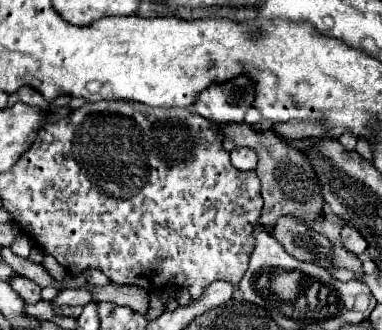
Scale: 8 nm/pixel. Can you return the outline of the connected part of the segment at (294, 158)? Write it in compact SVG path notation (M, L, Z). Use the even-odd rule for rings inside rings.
M218 123L218 133L224 139L234 141L236 147L240 147L240 145L250 147L250 149L254 149L258 153L256 173L258 173L258 177L262 181L262 199L264 199L264 209L262 209L260 221L262 221L262 225L266 225L266 231L282 215L294 215L296 219L308 223L310 219L314 219L314 217L318 217L322 213L324 201L320 197L316 173L310 169L308 161L302 157L302 153L298 149L286 145L270 129L260 131L260 129L252 129L246 123L228 123L228 125Z

